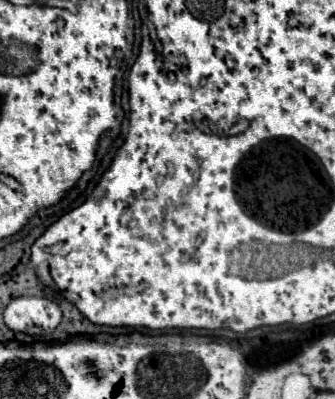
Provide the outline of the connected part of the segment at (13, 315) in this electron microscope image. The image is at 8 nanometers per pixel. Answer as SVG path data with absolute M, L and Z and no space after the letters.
M16 297L4 311L6 327L26 335L46 335L60 325L60 307L48 297Z

